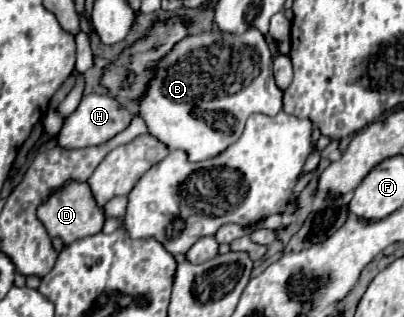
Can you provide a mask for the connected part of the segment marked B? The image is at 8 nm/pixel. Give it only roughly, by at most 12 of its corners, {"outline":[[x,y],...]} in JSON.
{"outline":[[258,29],[202,33],[162,61],[138,109],[188,161],[282,95]]}

